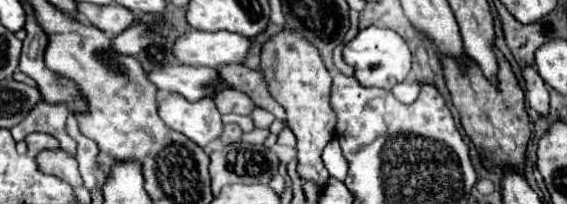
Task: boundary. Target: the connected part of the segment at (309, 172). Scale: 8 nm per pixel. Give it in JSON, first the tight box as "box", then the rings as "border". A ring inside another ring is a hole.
{"box":[261,28,337,184],"border":[[[283,28],[275,36],[271,36],[261,50],[261,70],[267,80],[271,96],[285,108],[287,126],[297,136],[297,158],[299,158],[299,174],[303,178],[315,180],[317,184],[325,184],[329,178],[327,168],[323,166],[321,152],[327,142],[333,138],[333,130],[337,118],[331,110],[329,94],[331,94],[331,74],[327,72],[319,50],[307,40],[301,38],[295,30]]]}

